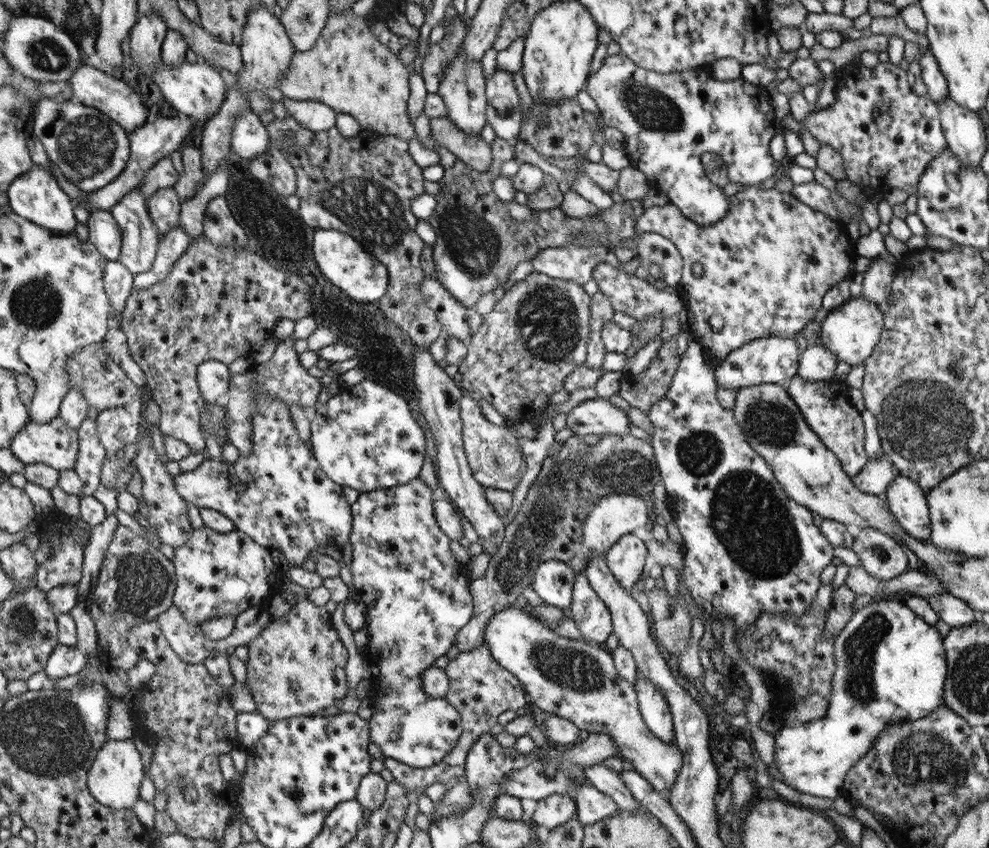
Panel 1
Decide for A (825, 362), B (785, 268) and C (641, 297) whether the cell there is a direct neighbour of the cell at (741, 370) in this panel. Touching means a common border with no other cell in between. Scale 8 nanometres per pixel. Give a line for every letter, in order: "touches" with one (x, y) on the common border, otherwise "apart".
A: touches (798, 363)
B: touches (753, 340)
C: apart

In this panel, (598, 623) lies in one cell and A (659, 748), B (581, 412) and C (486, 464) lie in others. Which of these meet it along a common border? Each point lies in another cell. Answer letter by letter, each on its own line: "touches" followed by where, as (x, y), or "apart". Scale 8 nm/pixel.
A: touches (592, 644)
B: apart
C: apart

